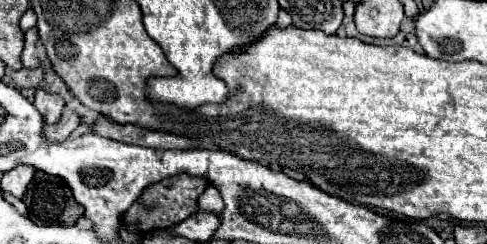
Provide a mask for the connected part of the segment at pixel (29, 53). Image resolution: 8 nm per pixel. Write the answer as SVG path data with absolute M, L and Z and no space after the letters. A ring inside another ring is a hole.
M36 27L26 31L26 39L24 39L24 51L20 55L24 69L36 69L40 65L40 59L36 55L36 41L38 41L38 31Z

